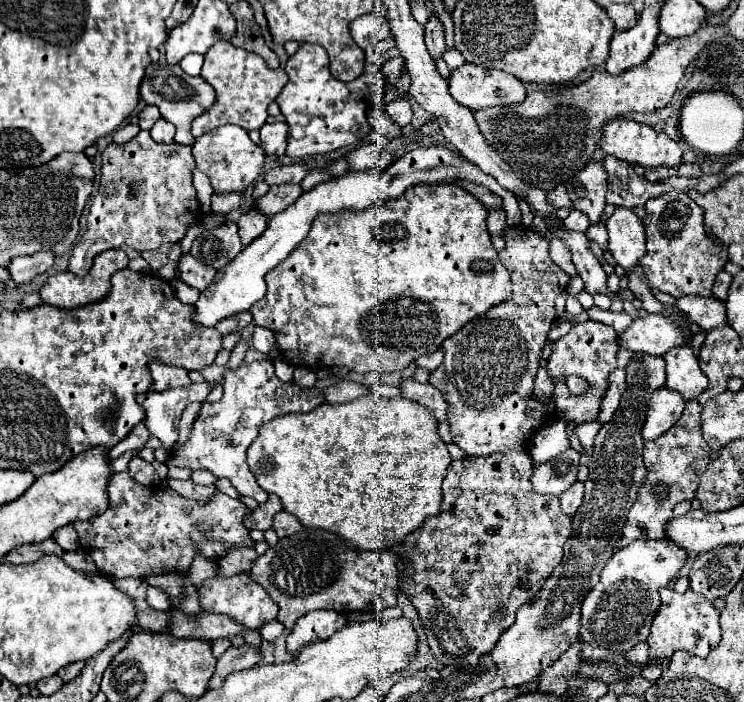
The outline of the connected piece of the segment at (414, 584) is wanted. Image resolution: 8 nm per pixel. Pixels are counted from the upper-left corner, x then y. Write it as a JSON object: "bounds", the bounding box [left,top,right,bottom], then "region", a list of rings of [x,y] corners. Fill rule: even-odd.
{"bounds":[397,449,571,665],"region":[[[505,449],[487,457],[465,457],[461,461],[453,461],[447,469],[447,477],[443,481],[443,507],[441,513],[435,517],[427,517],[425,523],[415,529],[413,533],[409,533],[403,543],[401,543],[401,551],[399,551],[399,561],[397,561],[397,569],[399,569],[399,589],[407,595],[407,599],[413,603],[413,607],[419,613],[421,625],[425,629],[429,647],[433,651],[433,655],[437,657],[437,661],[441,665],[467,665],[467,657],[479,657],[483,653],[489,653],[489,649],[495,647],[495,643],[499,641],[503,629],[507,629],[509,625],[513,625],[515,621],[515,613],[521,605],[525,605],[527,601],[531,601],[539,589],[543,587],[543,583],[547,581],[547,577],[553,573],[553,569],[561,563],[563,557],[563,545],[571,535],[571,517],[567,517],[561,511],[559,499],[557,497],[539,497],[533,489],[531,489],[531,455],[527,455],[525,449]]]}

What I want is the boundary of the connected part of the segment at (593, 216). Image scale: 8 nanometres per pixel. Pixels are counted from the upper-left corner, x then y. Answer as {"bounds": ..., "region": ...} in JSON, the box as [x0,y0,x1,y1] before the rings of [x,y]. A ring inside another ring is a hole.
{"bounds":[565,163,607,223],"region":[[[589,163],[585,169],[575,173],[565,185],[575,209],[583,211],[591,219],[591,223],[599,223],[607,193],[607,173],[603,165]]]}

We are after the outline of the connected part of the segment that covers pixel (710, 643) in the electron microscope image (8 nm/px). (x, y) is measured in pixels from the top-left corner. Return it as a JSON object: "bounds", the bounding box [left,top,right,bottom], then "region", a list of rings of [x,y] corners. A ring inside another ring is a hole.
{"bounds":[647,587,721,659],"region":[[[671,587],[659,589],[661,595],[661,607],[653,619],[651,625],[651,635],[647,639],[649,643],[649,657],[651,659],[661,659],[661,657],[671,657],[675,651],[687,651],[695,657],[707,657],[715,645],[719,645],[721,629],[719,629],[719,611],[715,609],[713,601],[705,599],[703,595],[695,591],[685,591],[677,593]]]}

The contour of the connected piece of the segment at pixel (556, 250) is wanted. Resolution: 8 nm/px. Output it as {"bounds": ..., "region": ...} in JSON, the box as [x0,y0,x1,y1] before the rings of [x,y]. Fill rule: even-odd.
{"bounds":[549,233,577,277],"region":[[[553,233],[551,235],[551,249],[549,249],[549,255],[551,255],[551,259],[555,261],[555,265],[561,269],[561,271],[565,271],[567,275],[571,275],[571,277],[575,277],[577,273],[575,273],[575,265],[573,265],[573,261],[571,261],[571,251],[567,249],[567,245]]]}

